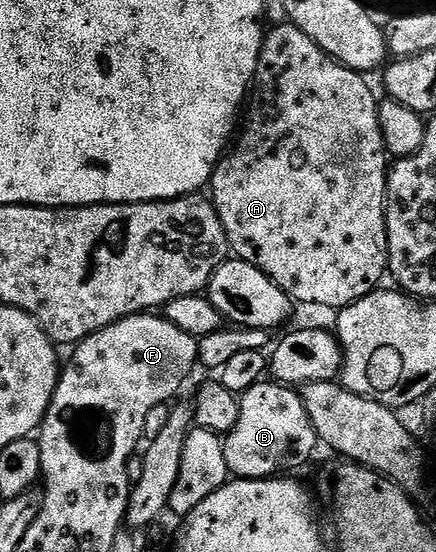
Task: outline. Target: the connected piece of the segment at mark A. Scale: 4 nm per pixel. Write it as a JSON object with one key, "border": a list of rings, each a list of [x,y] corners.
{"border":[[[283,24],[277,29],[267,30],[264,46],[260,48],[256,76],[252,78],[250,96],[246,101],[246,112],[242,117],[244,130],[240,133],[240,142],[225,152],[212,172],[210,200],[216,206],[216,214],[220,216],[228,236],[231,252],[239,260],[262,270],[293,302],[300,304],[301,301],[304,305],[321,305],[324,309],[339,311],[373,292],[383,282],[380,280],[386,277],[388,236],[384,230],[384,203],[388,192],[390,158],[384,151],[384,140],[378,123],[378,97],[372,94],[371,87],[364,82],[367,80],[322,51],[322,47],[318,47],[318,43],[314,43],[314,39],[310,39],[310,35],[303,33],[296,25]]]}

